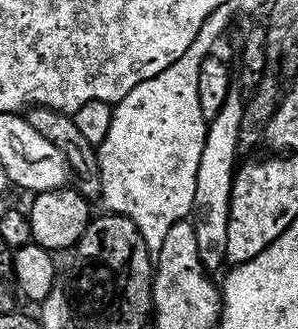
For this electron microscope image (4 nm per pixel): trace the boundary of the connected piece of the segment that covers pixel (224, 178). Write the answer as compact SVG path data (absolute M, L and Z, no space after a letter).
M233 91L229 95L229 99L225 103L225 107L221 111L221 115L217 115L217 119L213 119L207 126L207 138L205 139L205 151L201 151L201 171L197 171L197 199L193 203L193 211L190 215L191 226L195 228L195 234L197 235L197 251L199 252L199 258L203 264L203 268L207 270L208 274L215 275L222 265L228 264L227 260L227 248L229 247L229 211L231 210L231 185L235 181L235 174L237 172L237 164L235 160L239 157L239 140L243 137L243 120L247 117L247 109L243 106L243 97L239 94L239 91Z

